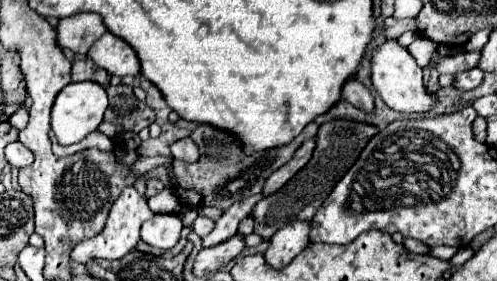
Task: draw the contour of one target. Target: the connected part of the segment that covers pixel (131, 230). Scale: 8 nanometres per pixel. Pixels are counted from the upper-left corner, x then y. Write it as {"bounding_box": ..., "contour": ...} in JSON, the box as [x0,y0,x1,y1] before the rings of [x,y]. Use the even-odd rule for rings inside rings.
{"bounding_box":[72,187,154,263],"contour":[[[126,187],[110,209],[112,209],[112,213],[108,215],[106,227],[102,229],[102,233],[98,233],[92,239],[80,241],[74,247],[74,251],[72,251],[72,261],[76,261],[76,263],[88,263],[90,259],[98,259],[98,257],[100,259],[120,259],[120,257],[124,257],[140,241],[140,227],[142,227],[142,223],[154,217],[154,213],[148,207],[146,197],[142,197],[134,187]]]}

